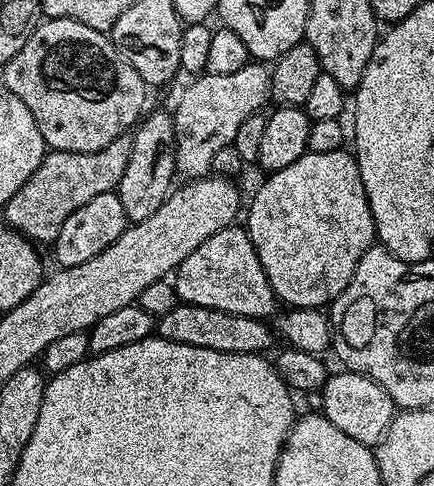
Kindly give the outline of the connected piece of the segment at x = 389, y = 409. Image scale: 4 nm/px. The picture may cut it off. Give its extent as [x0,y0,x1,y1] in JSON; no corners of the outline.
[321,371,397,446]

